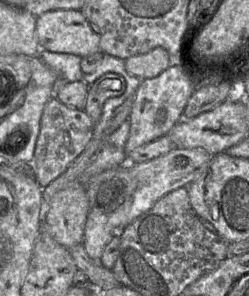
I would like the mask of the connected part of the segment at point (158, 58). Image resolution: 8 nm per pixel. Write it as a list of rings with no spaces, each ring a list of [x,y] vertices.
[[[162,47],[132,56],[124,61],[127,72],[140,80],[154,78],[166,70],[174,59]]]

